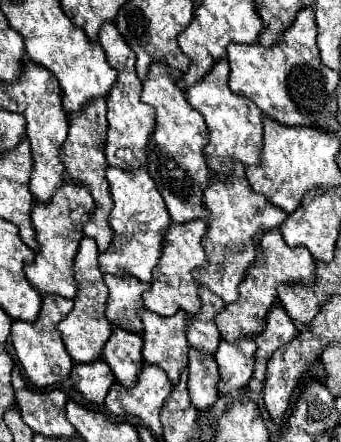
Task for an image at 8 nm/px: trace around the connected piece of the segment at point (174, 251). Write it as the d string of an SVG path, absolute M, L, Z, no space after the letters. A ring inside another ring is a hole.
M193 220L189 224L173 224L165 236L165 246L163 246L163 256L153 270L153 284L151 290L143 294L145 308L159 314L159 316L173 316L179 310L187 312L189 316L201 312L201 298L197 294L199 286L193 280L193 270L195 268L205 268L207 266L207 256L203 250L203 236L207 234L207 222L203 220Z

